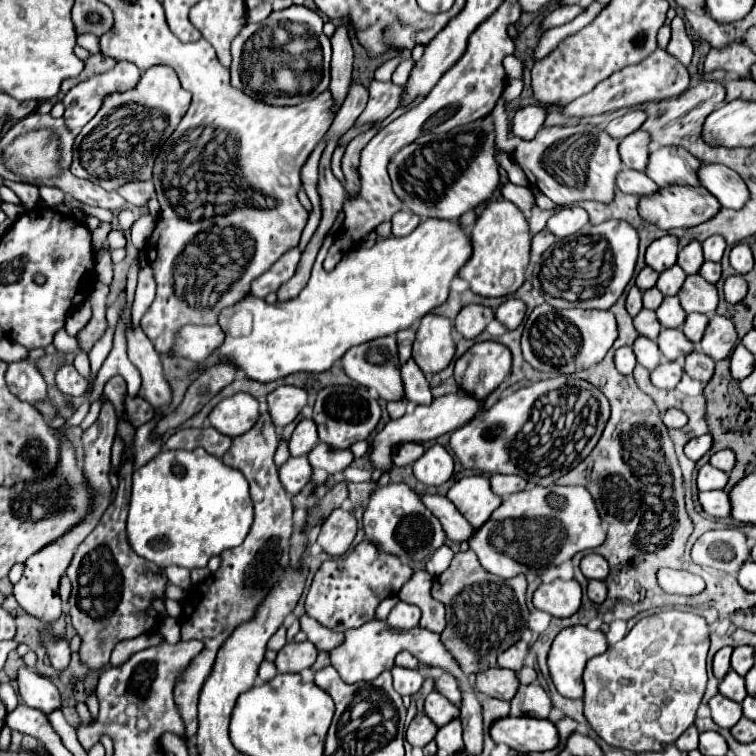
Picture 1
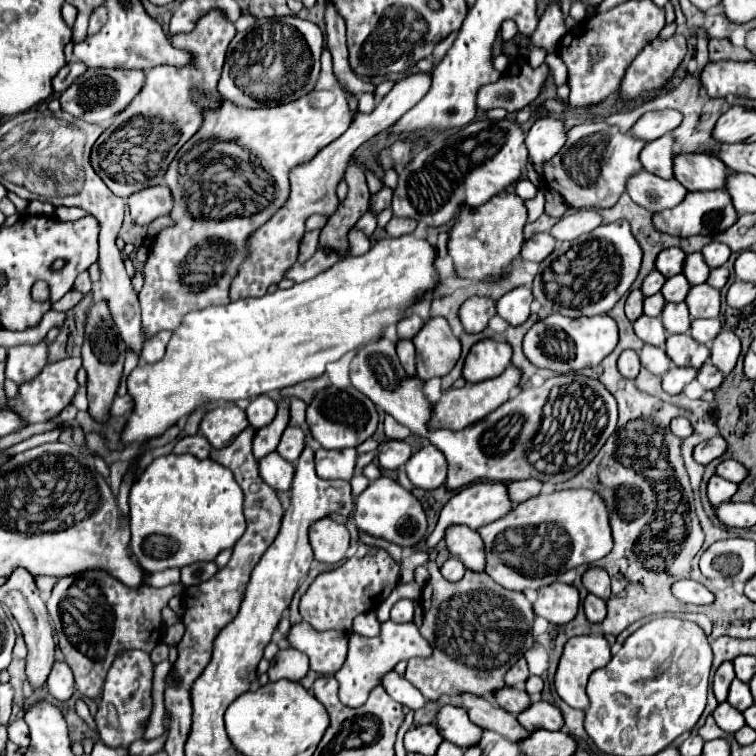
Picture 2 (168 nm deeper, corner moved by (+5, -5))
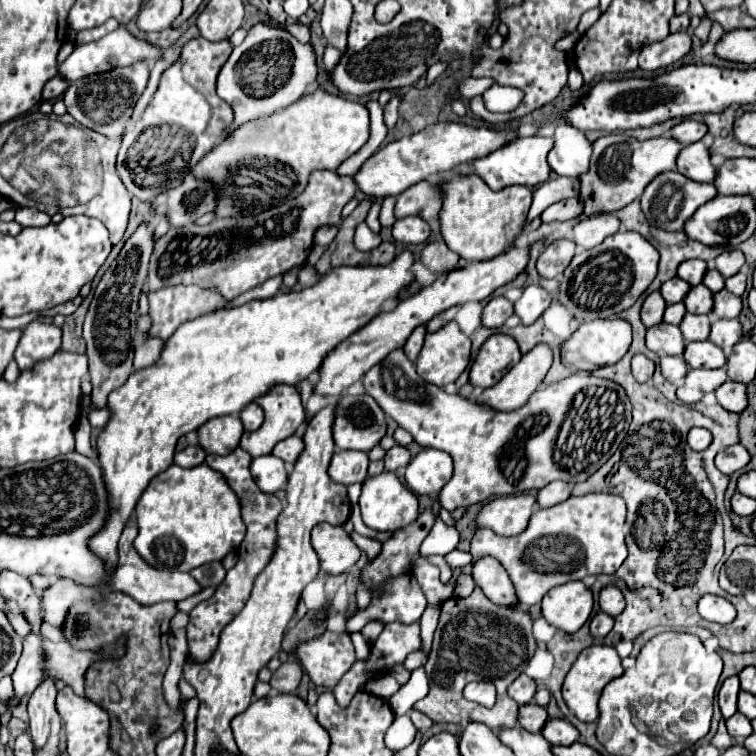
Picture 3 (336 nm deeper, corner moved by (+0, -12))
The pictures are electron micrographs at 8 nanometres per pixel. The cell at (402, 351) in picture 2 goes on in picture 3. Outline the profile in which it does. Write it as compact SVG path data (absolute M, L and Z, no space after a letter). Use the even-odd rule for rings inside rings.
M418 326L412 334L410 334L410 338L406 340L406 344L404 344L404 354L408 356L408 360L412 360L412 362L416 362L416 358L418 358L418 354L420 354L420 350L422 350L422 342L424 342L424 336L426 336L426 328L424 326Z

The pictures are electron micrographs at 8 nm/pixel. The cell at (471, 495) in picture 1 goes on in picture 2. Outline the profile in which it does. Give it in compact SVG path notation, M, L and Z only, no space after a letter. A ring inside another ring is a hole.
M475 483L475 485L469 485L467 489L455 493L449 499L449 503L443 507L439 523L433 531L433 535L429 537L427 545L429 545L429 549L433 549L441 541L447 527L451 527L451 525L465 525L469 529L479 529L483 525L489 525L489 523L505 517L511 509L513 509L513 503L509 499L509 491L507 491L505 483Z

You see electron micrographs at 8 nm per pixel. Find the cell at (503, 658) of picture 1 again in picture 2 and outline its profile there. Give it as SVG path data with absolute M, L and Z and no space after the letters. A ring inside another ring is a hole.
M519 659L519 661L507 671L505 683L507 683L509 687L519 687L519 685L523 685L523 683L527 681L527 677L529 677L527 661L525 661L525 659Z

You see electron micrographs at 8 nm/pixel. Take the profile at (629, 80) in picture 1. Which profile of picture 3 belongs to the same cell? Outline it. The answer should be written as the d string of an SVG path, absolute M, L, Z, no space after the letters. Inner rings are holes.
M686 32L670 34L668 38L654 44L646 44L640 50L640 68L644 72L656 72L686 56L690 48L692 48L692 40Z

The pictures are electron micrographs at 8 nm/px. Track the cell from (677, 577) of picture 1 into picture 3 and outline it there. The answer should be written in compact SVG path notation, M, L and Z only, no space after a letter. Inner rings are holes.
M704 594L698 600L698 614L704 620L712 620L718 624L730 624L736 618L736 608L722 596Z

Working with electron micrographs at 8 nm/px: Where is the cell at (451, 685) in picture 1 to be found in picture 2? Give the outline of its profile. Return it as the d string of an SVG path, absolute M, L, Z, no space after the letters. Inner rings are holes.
M463 697L463 707L467 709L471 721L475 721L479 727L497 731L513 743L519 743L529 737L529 731L523 729L517 717L495 705L495 701L487 701L483 697Z

